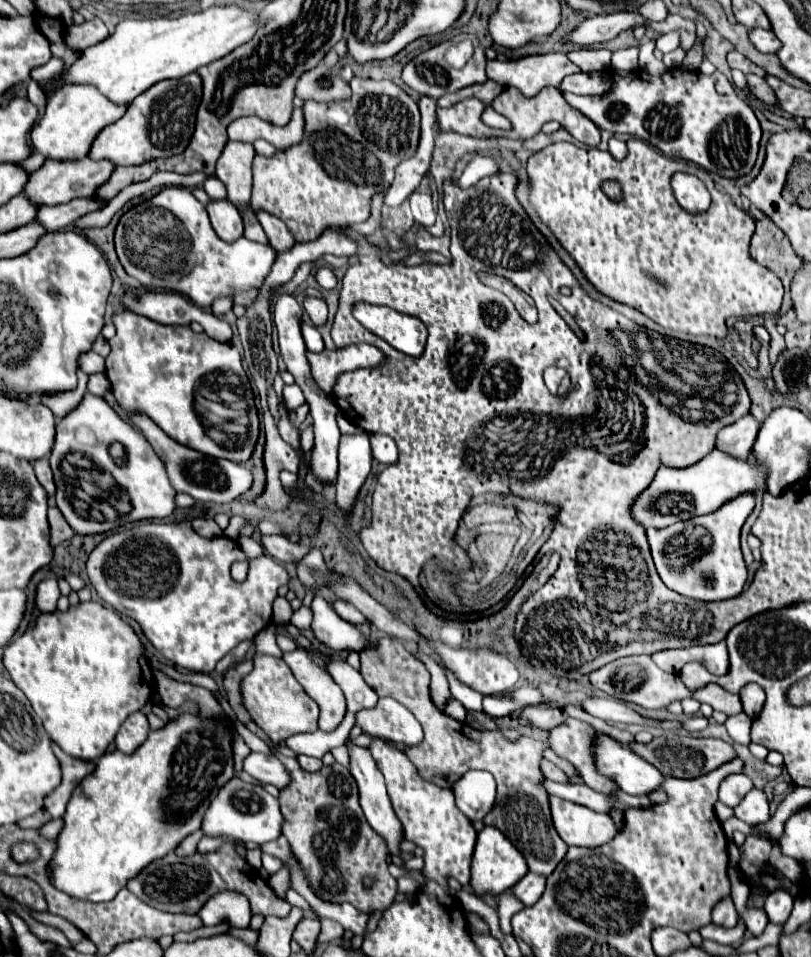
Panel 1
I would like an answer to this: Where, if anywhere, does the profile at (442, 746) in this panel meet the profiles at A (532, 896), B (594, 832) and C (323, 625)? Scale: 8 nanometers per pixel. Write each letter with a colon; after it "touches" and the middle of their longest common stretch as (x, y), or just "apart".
A: touches (537, 873)
B: touches (553, 823)
C: touches (367, 647)

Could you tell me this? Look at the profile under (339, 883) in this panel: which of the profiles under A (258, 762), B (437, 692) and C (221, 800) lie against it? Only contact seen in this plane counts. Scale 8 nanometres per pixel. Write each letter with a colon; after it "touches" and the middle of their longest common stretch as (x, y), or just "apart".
A: touches (285, 770)
B: apart
C: touches (281, 814)

